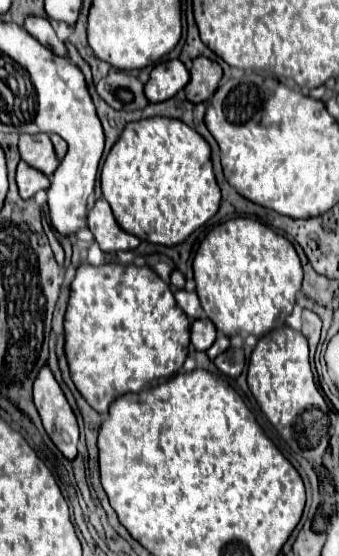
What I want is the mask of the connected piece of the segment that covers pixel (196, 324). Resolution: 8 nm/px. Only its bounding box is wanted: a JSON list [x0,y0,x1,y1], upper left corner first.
[191,317,217,351]

